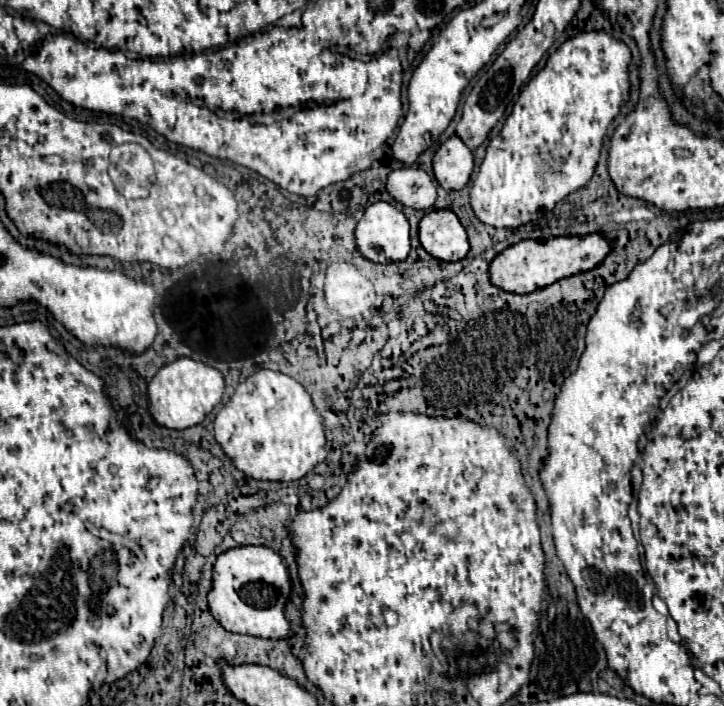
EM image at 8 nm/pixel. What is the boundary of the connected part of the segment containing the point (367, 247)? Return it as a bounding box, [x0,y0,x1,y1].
[356,202,410,264]

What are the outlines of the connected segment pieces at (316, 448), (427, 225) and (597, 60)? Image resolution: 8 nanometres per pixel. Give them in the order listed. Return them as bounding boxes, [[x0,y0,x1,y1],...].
[[214,370,326,482],[420,210,468,262],[470,32,632,228]]

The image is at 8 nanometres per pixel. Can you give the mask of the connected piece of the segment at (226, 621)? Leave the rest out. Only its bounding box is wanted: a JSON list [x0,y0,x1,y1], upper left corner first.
[208,546,290,638]

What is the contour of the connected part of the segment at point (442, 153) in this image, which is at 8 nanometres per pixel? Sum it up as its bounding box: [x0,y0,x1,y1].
[432,136,472,190]

